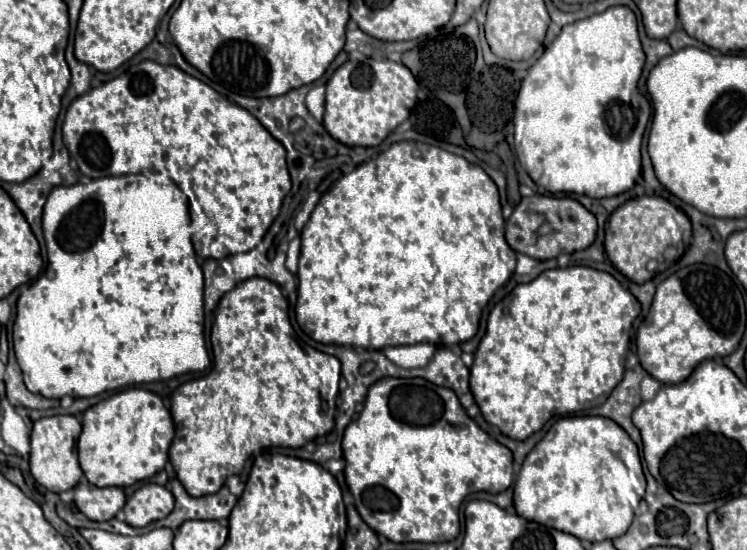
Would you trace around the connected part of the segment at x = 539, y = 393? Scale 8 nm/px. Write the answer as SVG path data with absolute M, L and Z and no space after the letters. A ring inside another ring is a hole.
M566 267L566 269L548 269L544 273L540 273L534 281L530 283L520 283L510 295L506 295L500 303L494 305L490 317L488 317L488 329L486 335L482 337L476 353L474 353L474 363L470 367L470 389L472 395L484 415L484 419L490 425L496 425L504 435L508 435L510 439L528 439L532 433L540 431L544 427L544 423L554 417L554 415L568 415L568 413L576 413L576 411L584 411L596 405L602 405L608 399L608 393L612 393L612 389L622 381L624 375L624 363L626 363L626 353L628 353L628 345L630 345L630 329L632 329L632 321L638 317L640 313L640 303L636 301L636 297L624 289L610 273L592 269L592 267Z

